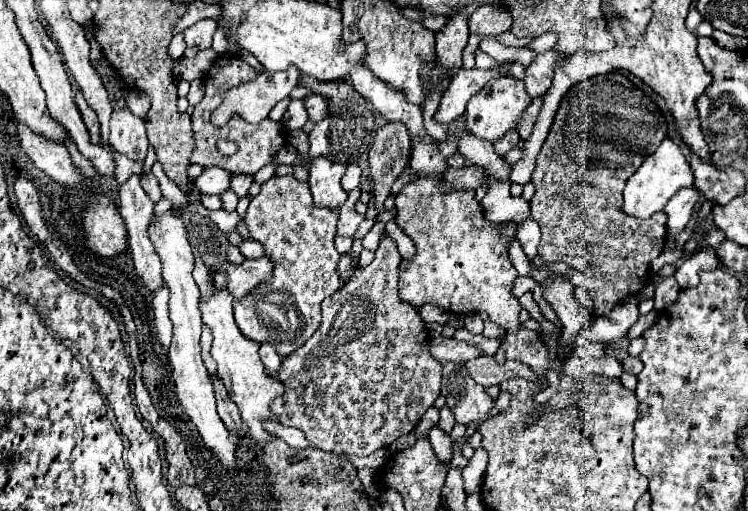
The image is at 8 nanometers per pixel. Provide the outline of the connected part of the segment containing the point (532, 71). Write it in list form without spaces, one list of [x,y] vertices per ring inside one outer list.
[[[546,53],[538,55],[530,67],[526,67],[526,77],[524,85],[528,89],[530,97],[542,97],[554,79],[554,69],[556,69],[556,59],[558,53]]]

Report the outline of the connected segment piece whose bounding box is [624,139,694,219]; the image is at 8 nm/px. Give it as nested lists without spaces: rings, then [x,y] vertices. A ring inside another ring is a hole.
[[[664,139],[660,147],[644,159],[640,169],[628,179],[624,189],[624,211],[628,215],[646,219],[656,211],[662,211],[664,205],[682,189],[684,185],[694,185],[694,173],[680,149],[680,145],[674,139]]]

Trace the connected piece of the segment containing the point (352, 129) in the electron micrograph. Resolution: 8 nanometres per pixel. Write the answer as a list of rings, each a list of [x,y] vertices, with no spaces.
[[[300,75],[300,85],[310,87],[314,93],[324,95],[330,101],[330,111],[328,117],[320,123],[316,123],[316,127],[312,129],[312,133],[308,135],[310,139],[310,149],[308,149],[308,159],[316,159],[316,157],[326,157],[326,159],[336,159],[332,153],[338,153],[338,163],[342,165],[350,165],[356,163],[360,165],[364,171],[368,169],[368,149],[372,147],[372,137],[374,137],[374,129],[376,129],[376,121],[374,121],[374,111],[370,101],[366,101],[360,93],[354,91],[354,87],[346,81],[330,81],[330,83],[320,83],[312,77],[304,77]]]

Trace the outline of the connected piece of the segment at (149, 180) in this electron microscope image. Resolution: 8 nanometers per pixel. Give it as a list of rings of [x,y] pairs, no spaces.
[[[151,171],[141,175],[141,185],[144,191],[152,197],[152,201],[154,201],[154,203],[158,203],[158,201],[162,199],[162,191],[160,189],[159,182]]]

